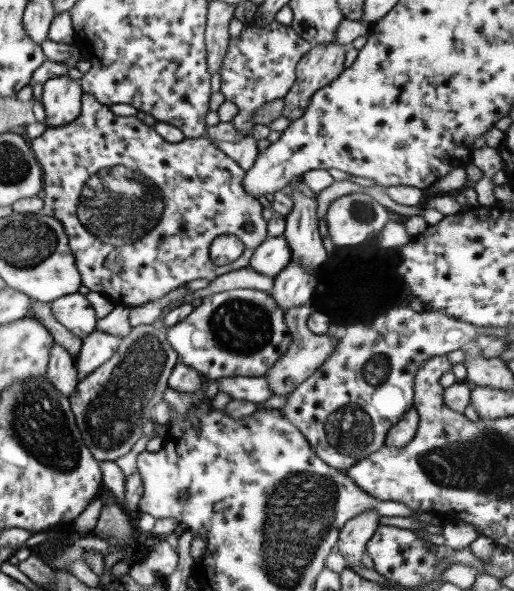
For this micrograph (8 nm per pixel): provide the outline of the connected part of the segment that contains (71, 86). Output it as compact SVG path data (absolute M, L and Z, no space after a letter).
M68 74L48 79L43 83L42 105L46 125L51 129L75 121L82 110L82 86Z

